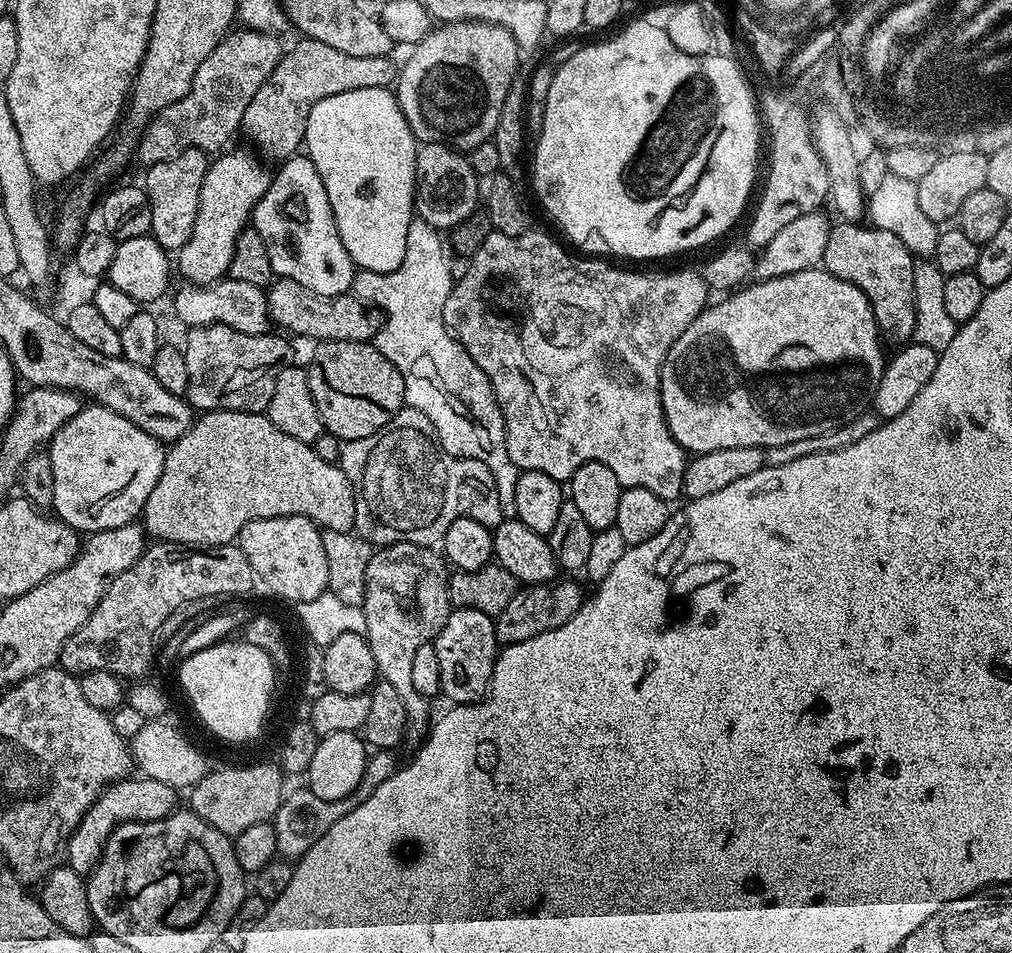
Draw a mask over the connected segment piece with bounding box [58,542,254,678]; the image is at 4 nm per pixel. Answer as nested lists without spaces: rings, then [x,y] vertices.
[[[153,543],[145,547],[142,558],[138,558],[130,570],[122,570],[122,574],[110,582],[110,590],[106,590],[102,602],[98,602],[94,614],[90,614],[66,646],[62,646],[59,667],[73,674],[110,670],[121,678],[147,677],[144,675],[151,670],[152,660],[154,664],[160,627],[179,608],[199,600],[212,600],[215,596],[244,596],[252,584],[254,573],[239,543],[219,544],[213,548]]]

